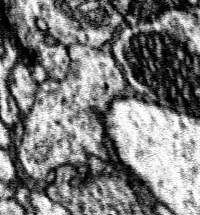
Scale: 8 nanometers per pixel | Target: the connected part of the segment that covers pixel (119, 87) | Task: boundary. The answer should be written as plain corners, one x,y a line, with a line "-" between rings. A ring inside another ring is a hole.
70,45
68,47
70,53
70,71
68,77
64,81
54,81
48,79
44,83
38,85
38,93
36,93
36,101
30,109
28,115
24,115
24,137
22,137
22,145
18,149
18,161
22,163
24,171
34,179
34,181
44,181
46,175
60,167
60,165
74,165
78,175
78,181
84,181
90,175
90,165
88,159
94,155
98,159
102,159
104,163
110,161
110,151
104,143
104,113
112,101
112,97
120,95
124,91
124,77
122,71
118,69
114,57
110,53
104,53
100,49
92,49
86,45

